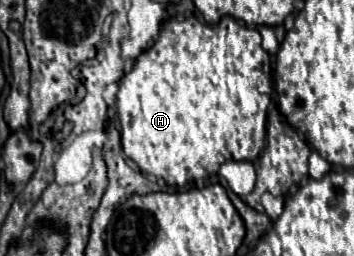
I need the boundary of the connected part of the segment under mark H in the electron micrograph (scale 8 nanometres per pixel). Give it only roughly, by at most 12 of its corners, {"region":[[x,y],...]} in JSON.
{"region":[[169,19],[119,79],[121,145],[173,187],[265,147],[271,57]]}

